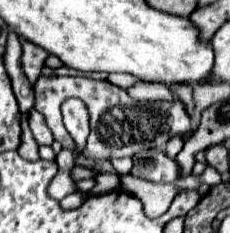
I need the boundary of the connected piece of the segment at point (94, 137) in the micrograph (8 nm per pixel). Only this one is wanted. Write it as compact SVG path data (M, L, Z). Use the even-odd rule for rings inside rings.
M42 76L34 84L36 94L36 110L44 116L46 126L52 130L54 140L58 140L64 148L70 150L70 134L62 124L60 104L66 98L80 98L88 104L90 116L90 136L84 150L84 156L94 160L108 160L108 158L124 158L134 156L144 148L162 148L172 136L180 136L190 132L190 116L186 106L176 102L138 102L132 100L124 90L106 82L106 80L88 80L76 76Z

